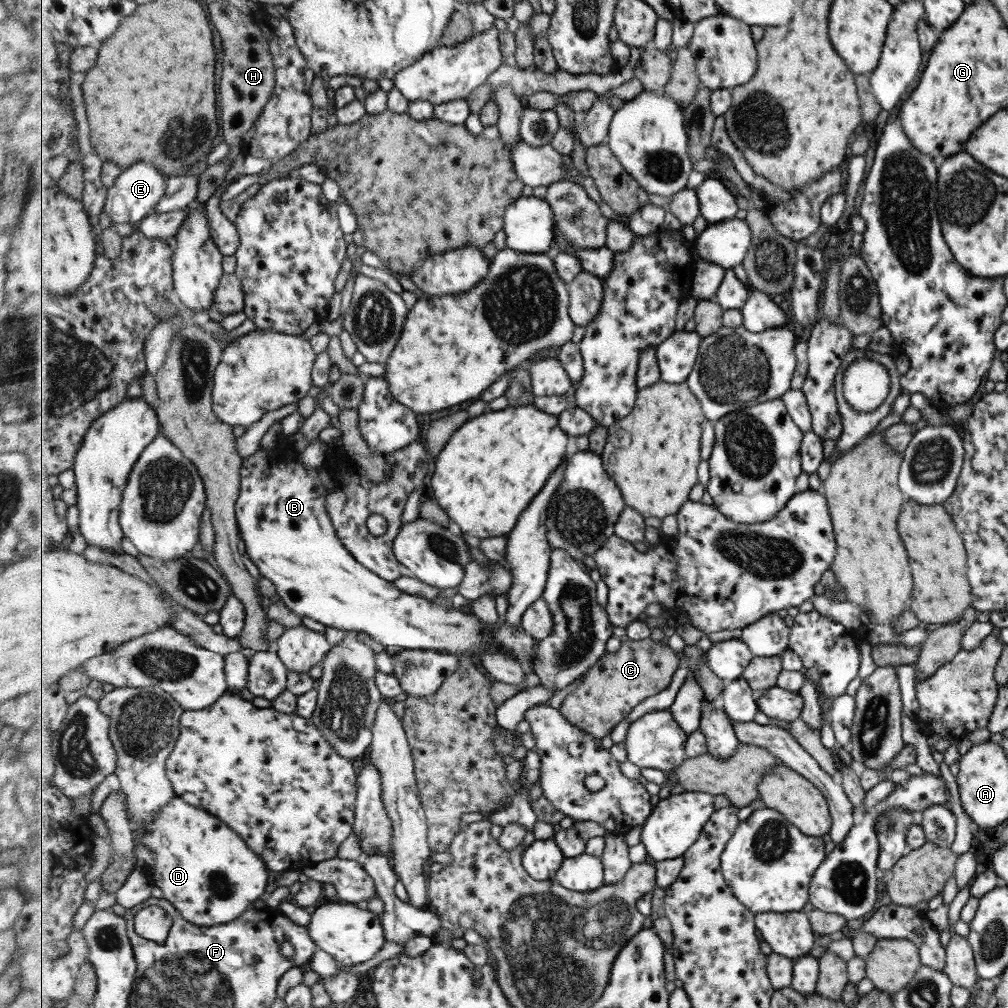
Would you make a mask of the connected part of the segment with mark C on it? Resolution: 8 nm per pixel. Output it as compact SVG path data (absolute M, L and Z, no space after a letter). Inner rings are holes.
M628 638L617 652L607 652L585 673L582 684L564 698L559 709L570 724L583 731L600 739L610 736L636 706L669 688L679 670L681 654L667 640Z

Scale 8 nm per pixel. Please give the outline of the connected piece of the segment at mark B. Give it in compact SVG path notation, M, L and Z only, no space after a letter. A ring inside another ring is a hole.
M285 437L279 439L275 447L268 450L261 448L251 456L251 459L244 460L242 488L236 509L242 546L261 569L262 578L267 578L275 584L280 603L304 620L315 619L325 626L367 633L386 647L437 650L437 652L451 652L459 657L471 654L478 663L481 663L481 656L489 642L497 646L497 650L501 650L503 654L511 654L517 662L523 660L527 664L533 664L533 660L537 658L535 648L537 638L523 627L513 627L504 622L497 625L493 631L485 633L481 617L475 615L472 610L467 612L459 607L449 609L445 604L434 604L419 595L411 596L361 564L343 544L338 536L338 530L334 528L326 508L329 494L323 482L319 481L318 469L304 466L303 453L298 452L289 438L286 438L287 456L285 456L283 439Z

